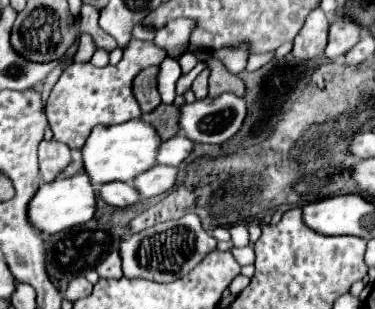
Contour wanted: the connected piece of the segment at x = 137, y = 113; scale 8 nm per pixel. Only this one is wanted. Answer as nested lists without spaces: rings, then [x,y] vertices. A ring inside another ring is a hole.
[[[132,39],[130,45],[124,49],[122,61],[114,67],[94,67],[90,63],[76,61],[68,65],[58,83],[52,87],[46,105],[46,117],[50,129],[54,131],[54,139],[66,143],[70,149],[80,149],[96,125],[118,125],[130,119],[140,119],[142,111],[132,95],[132,79],[140,69],[158,65],[164,57],[164,51],[156,47],[152,41]]]

